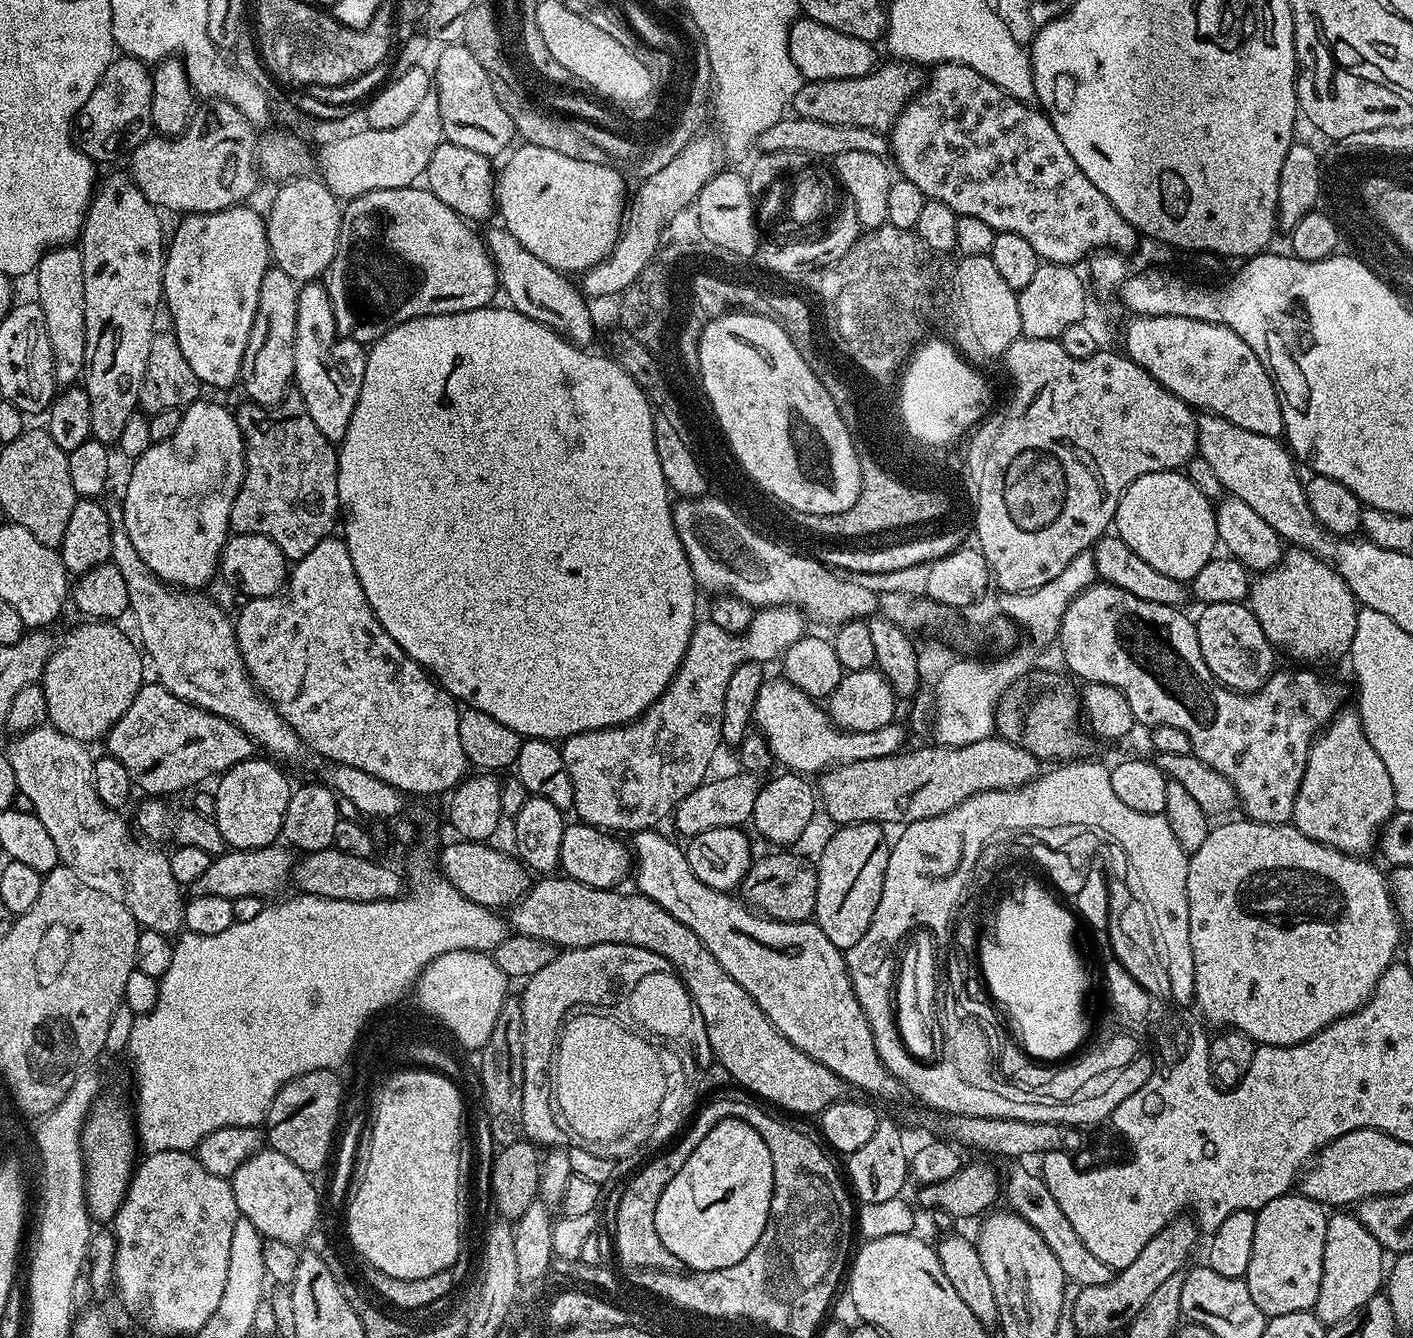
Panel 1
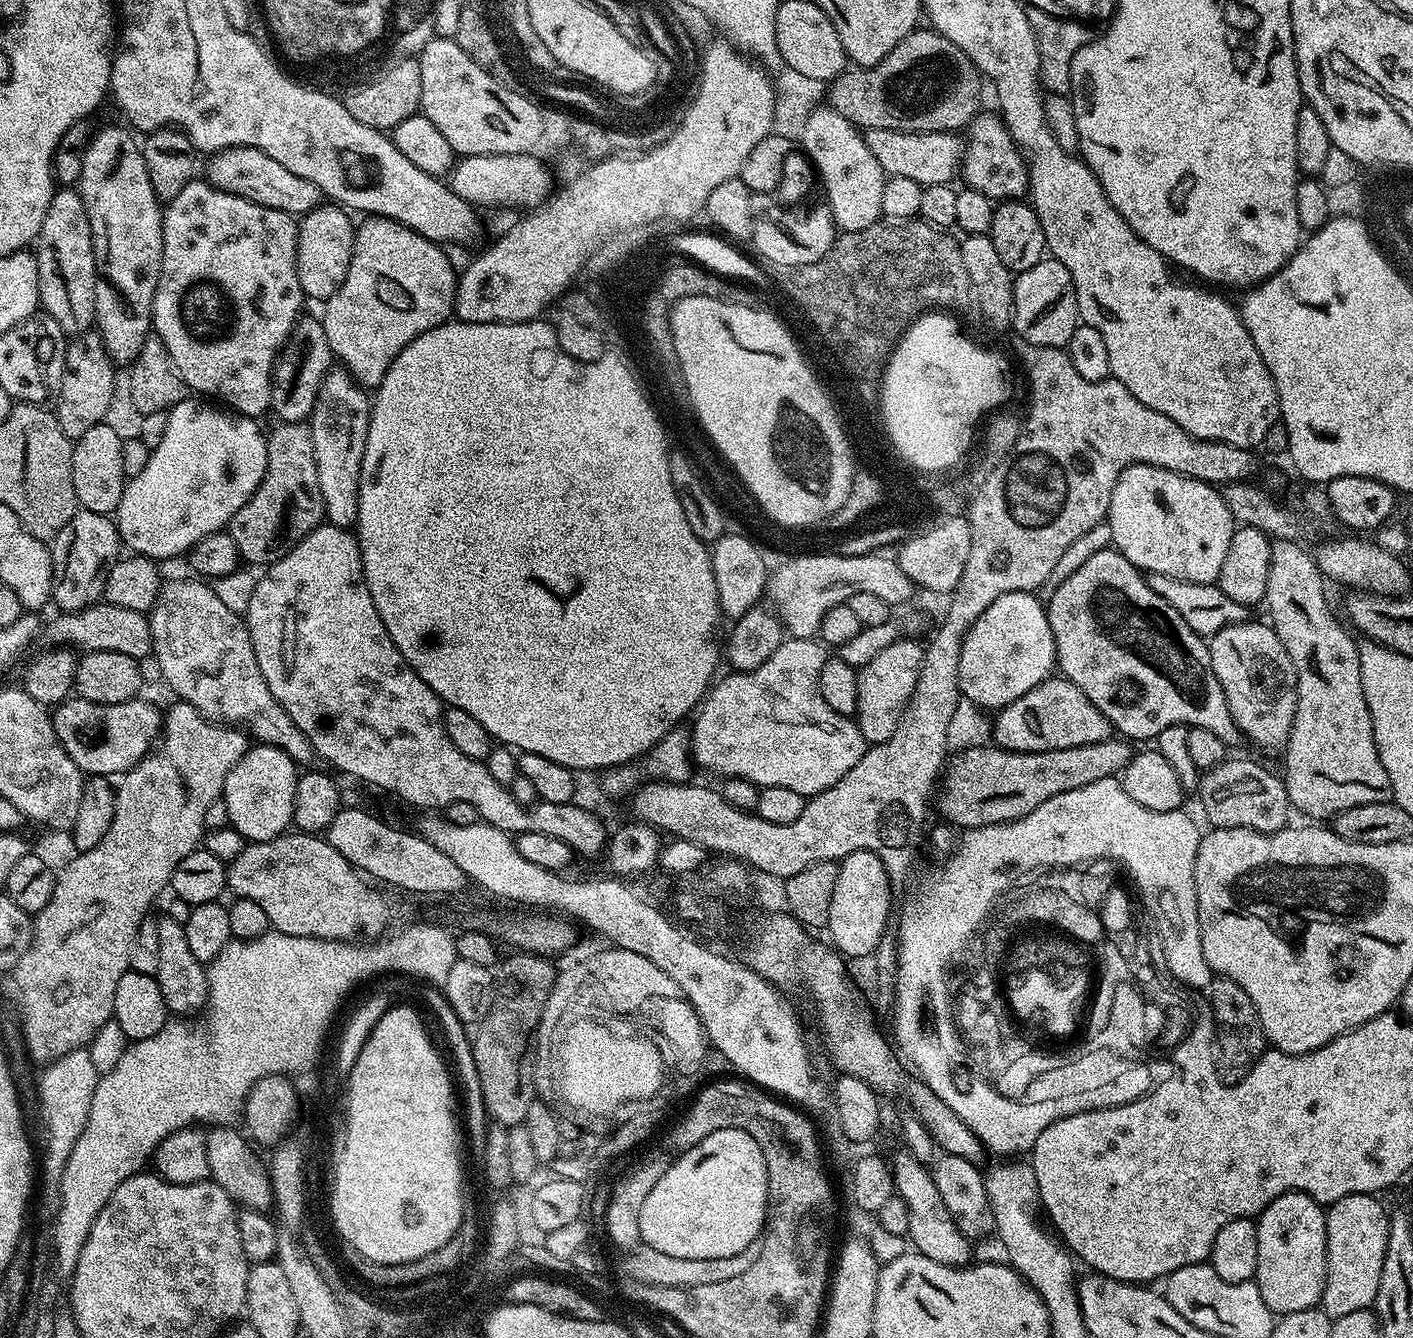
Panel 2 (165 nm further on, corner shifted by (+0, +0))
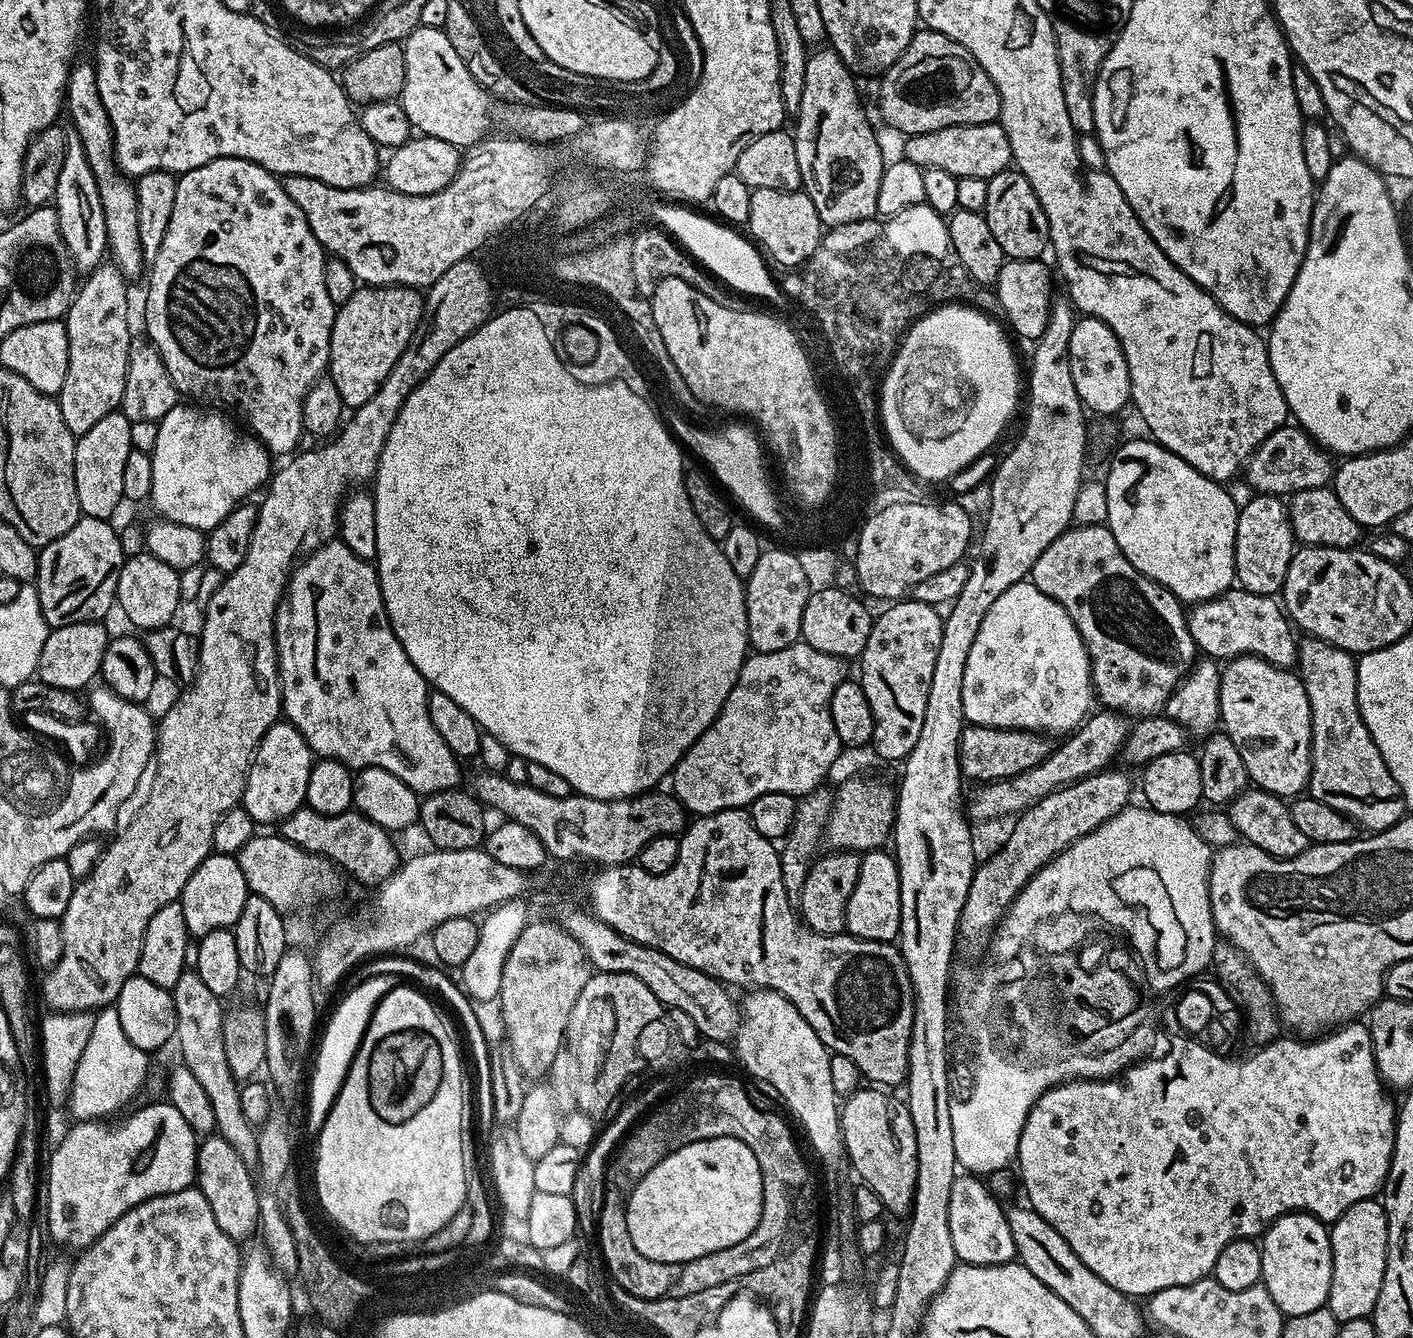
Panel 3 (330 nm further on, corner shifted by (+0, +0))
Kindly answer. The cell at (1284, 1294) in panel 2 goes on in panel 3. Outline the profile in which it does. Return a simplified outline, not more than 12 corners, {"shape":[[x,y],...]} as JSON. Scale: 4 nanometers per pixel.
{"shape":[[1285,1212],[1264,1231],[1261,1281],[1285,1317],[1327,1305],[1325,1221]]}

